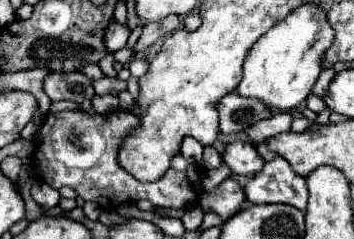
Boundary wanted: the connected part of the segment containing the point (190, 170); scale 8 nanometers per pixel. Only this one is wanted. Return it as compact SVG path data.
M77 110L49 114L45 118L39 134L37 134L39 136L37 140L43 146L35 148L35 172L49 186L53 186L57 190L63 186L69 186L77 192L77 196L81 196L83 200L99 204L103 210L113 210L121 204L137 202L137 200L149 200L157 208L185 208L185 206L193 204L201 194L201 170L197 170L197 166L189 164L181 152L177 152L173 156L169 170L155 182L139 182L133 174L129 174L125 168L119 166L117 154L121 150L121 144L139 126L141 126L141 120L133 112L127 112L127 110L117 110L117 112L109 112L109 114L95 114L95 116L91 116L87 112L77 112Z

